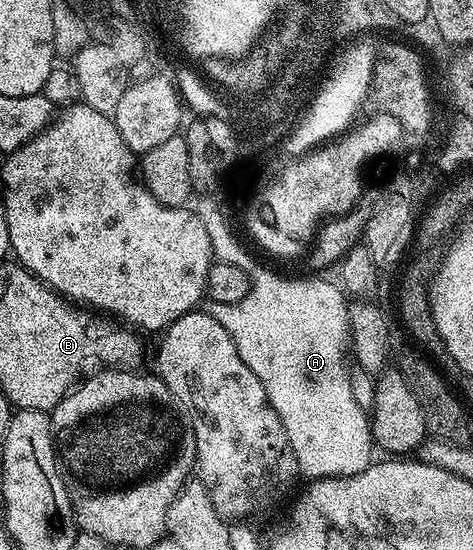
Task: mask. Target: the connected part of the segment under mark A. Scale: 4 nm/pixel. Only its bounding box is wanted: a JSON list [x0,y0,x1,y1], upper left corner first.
[207,270,375,480]

